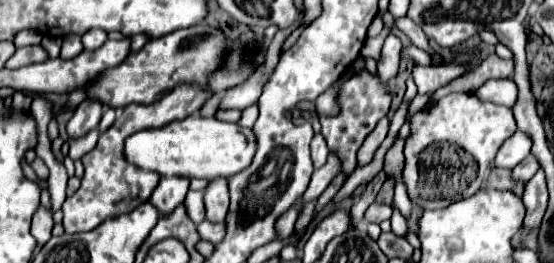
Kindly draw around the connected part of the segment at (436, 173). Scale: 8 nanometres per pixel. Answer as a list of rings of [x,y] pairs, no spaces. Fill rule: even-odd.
[[[454,92],[436,104],[426,104],[410,118],[410,134],[404,148],[406,166],[402,176],[410,200],[422,210],[436,210],[474,196],[482,188],[482,180],[498,148],[514,130],[516,122],[510,108],[482,102],[466,92]],[[434,142],[456,142],[464,150],[426,150]]]

